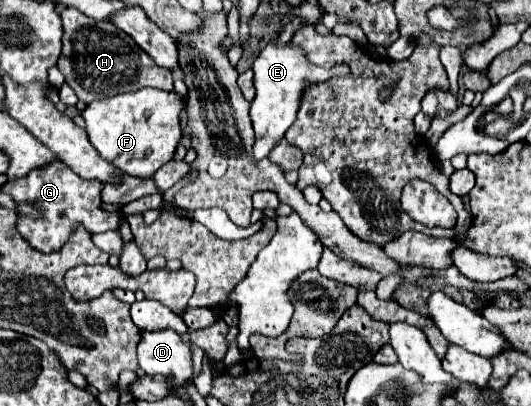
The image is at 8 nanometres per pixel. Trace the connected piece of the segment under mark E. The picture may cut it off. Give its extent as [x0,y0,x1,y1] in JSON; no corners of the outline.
[250,43,332,161]

